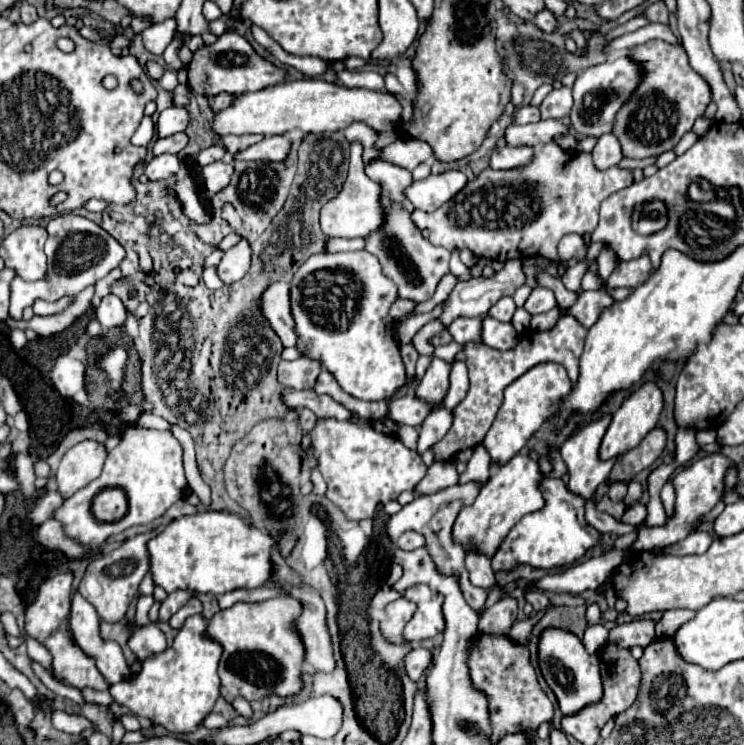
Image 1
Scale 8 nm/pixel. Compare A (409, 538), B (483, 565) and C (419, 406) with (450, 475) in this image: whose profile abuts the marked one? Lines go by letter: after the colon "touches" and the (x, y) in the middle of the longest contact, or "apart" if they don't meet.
A: apart
B: apart
C: apart

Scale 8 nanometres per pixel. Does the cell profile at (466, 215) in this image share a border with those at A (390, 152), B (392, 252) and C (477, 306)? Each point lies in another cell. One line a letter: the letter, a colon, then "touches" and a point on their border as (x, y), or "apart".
A: apart
B: touches (436, 244)
C: touches (513, 258)

